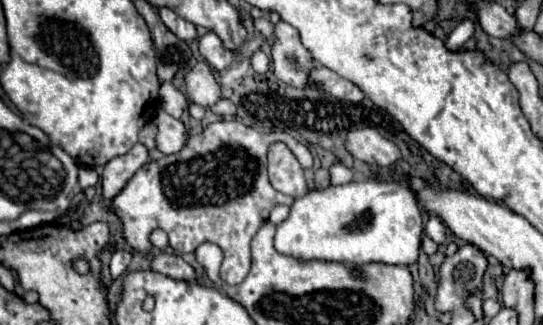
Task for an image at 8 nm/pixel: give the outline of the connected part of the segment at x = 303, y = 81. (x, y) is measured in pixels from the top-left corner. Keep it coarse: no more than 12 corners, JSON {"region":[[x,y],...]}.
{"region":[[274,27],[274,75],[296,89],[310,87],[312,55],[298,31]]}

